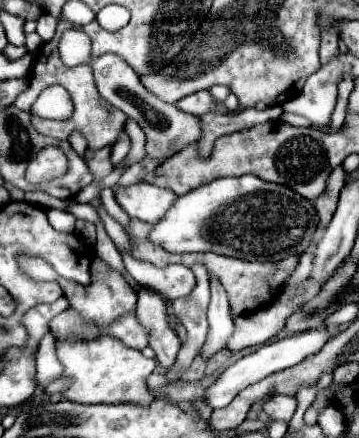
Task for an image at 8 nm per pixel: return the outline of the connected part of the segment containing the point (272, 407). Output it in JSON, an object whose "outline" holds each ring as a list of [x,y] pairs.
{"outline":[[[276,394],[276,396],[270,396],[266,402],[264,402],[264,412],[270,416],[270,420],[284,420],[288,422],[296,410],[296,398],[294,396],[282,396],[282,394]]]}

